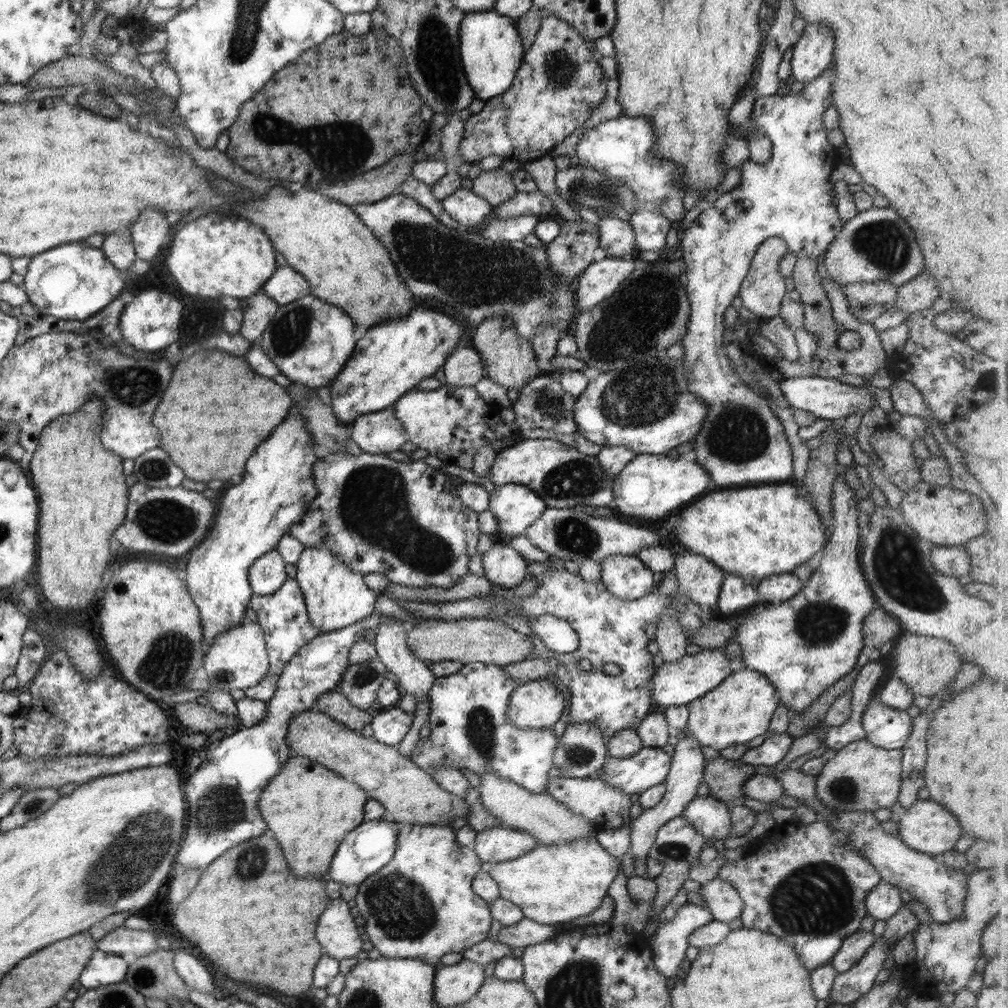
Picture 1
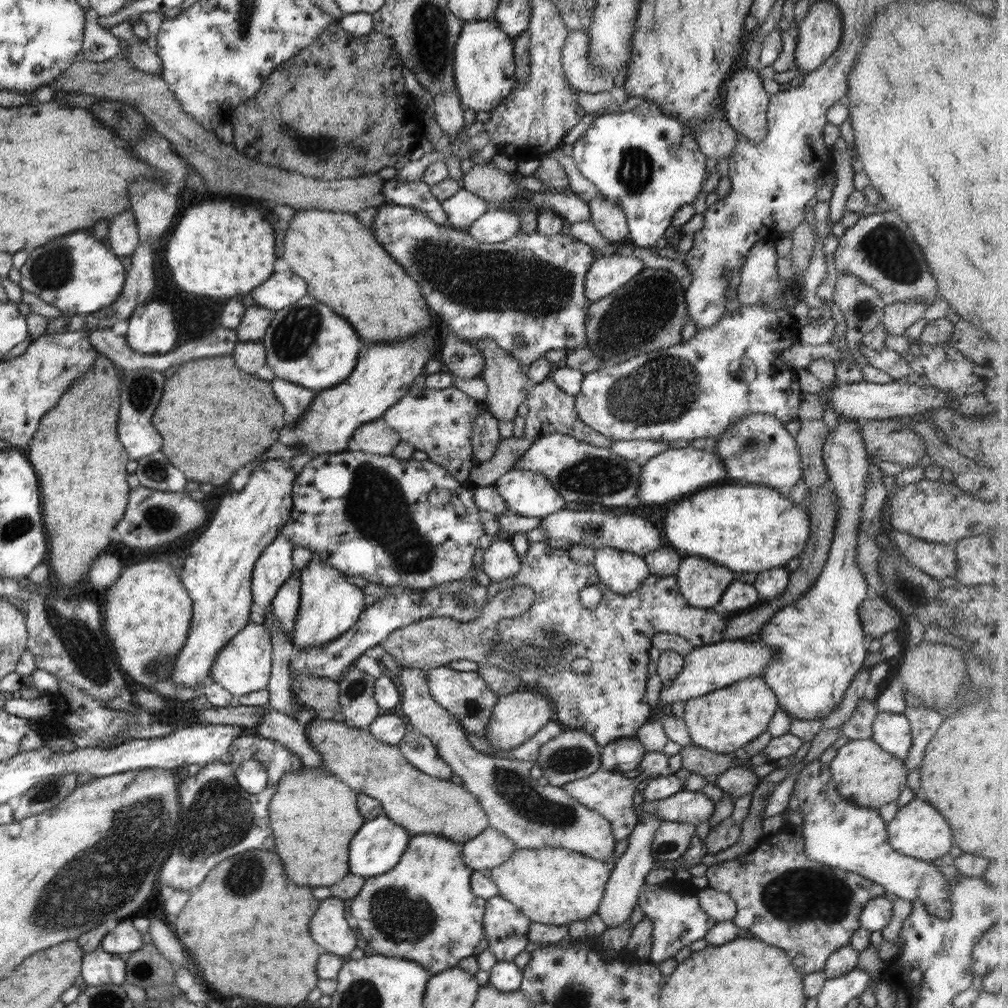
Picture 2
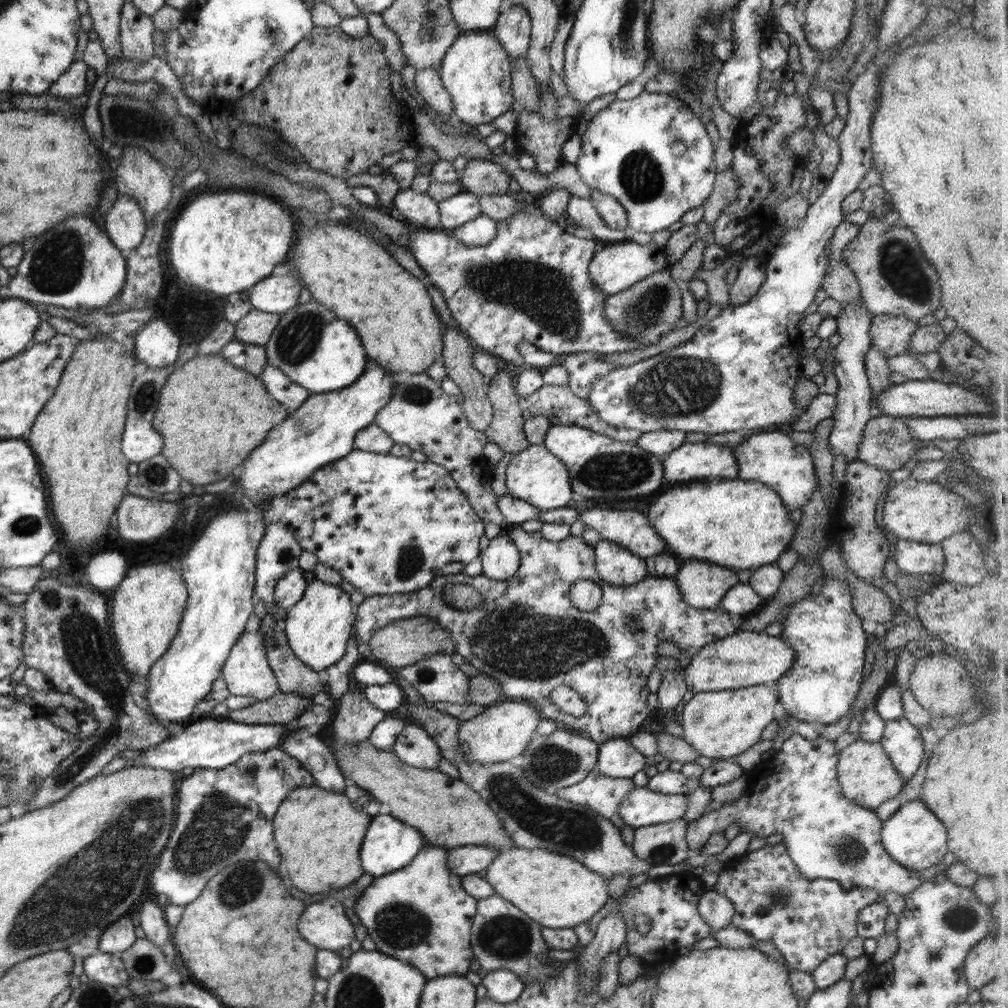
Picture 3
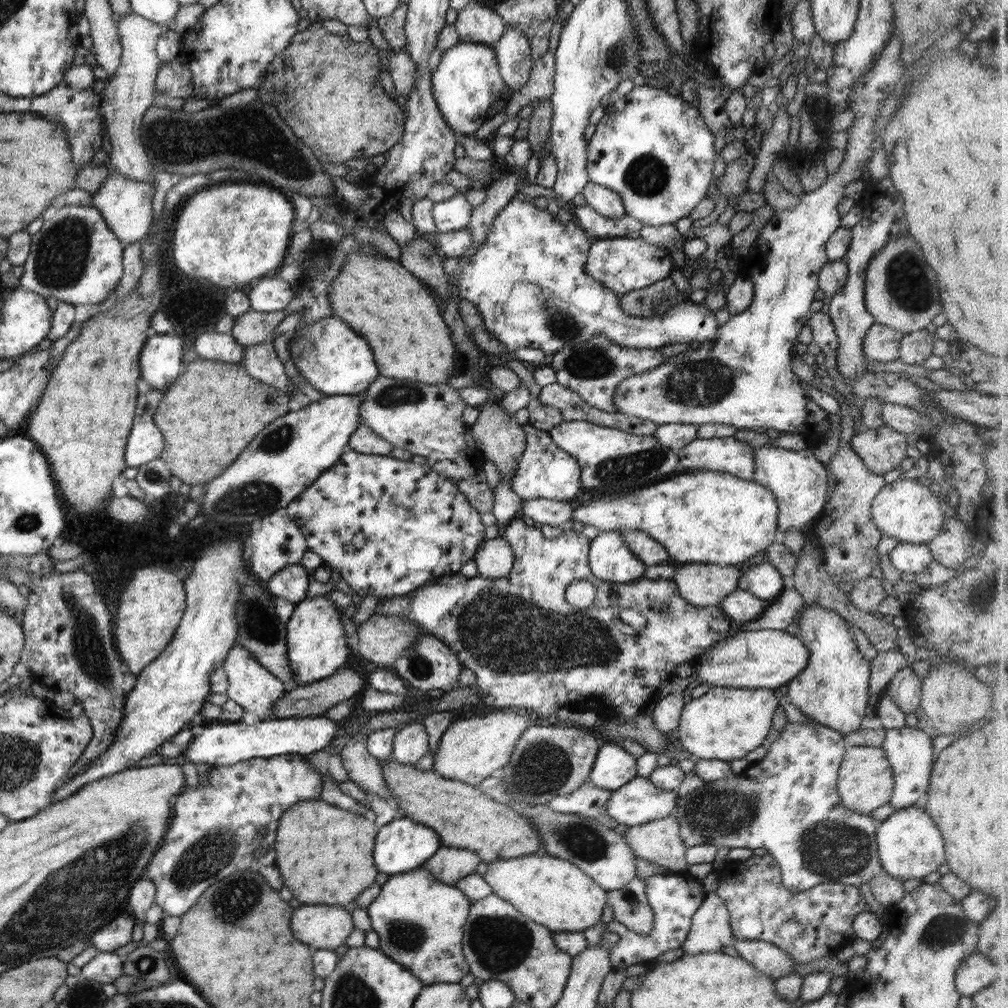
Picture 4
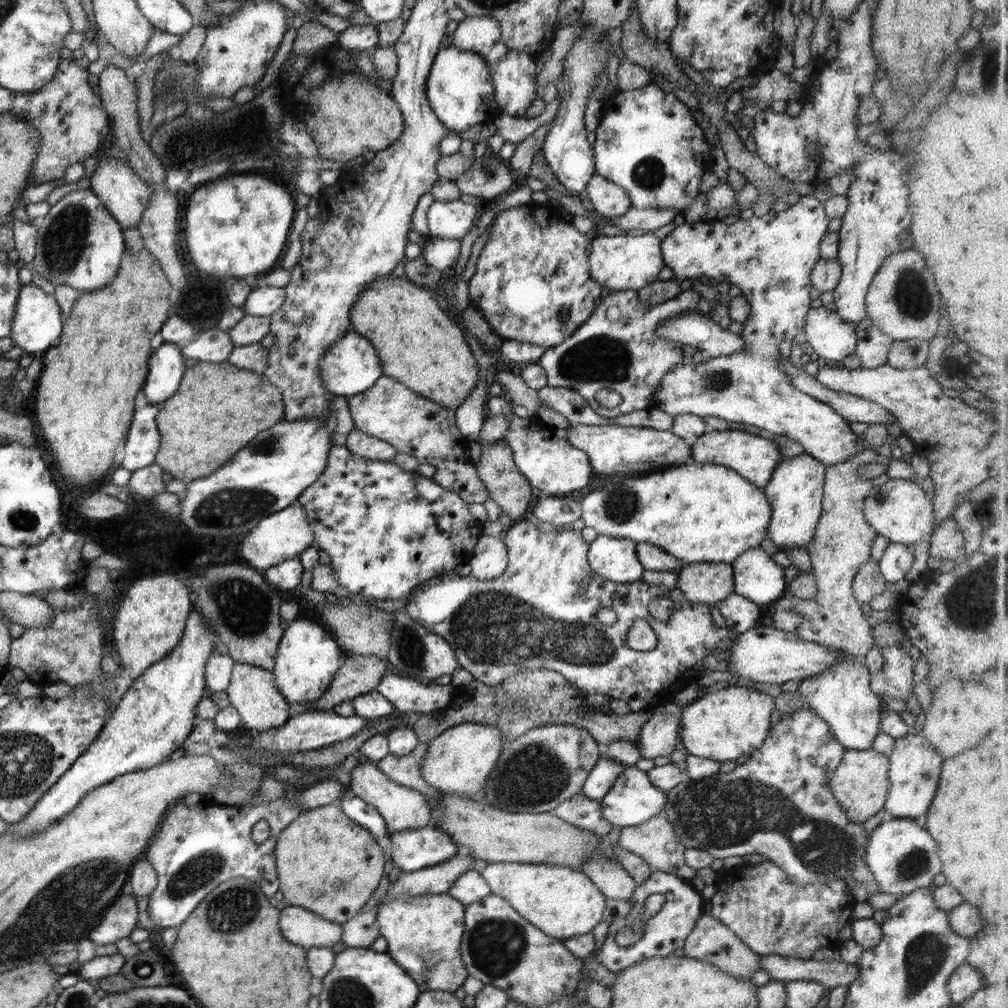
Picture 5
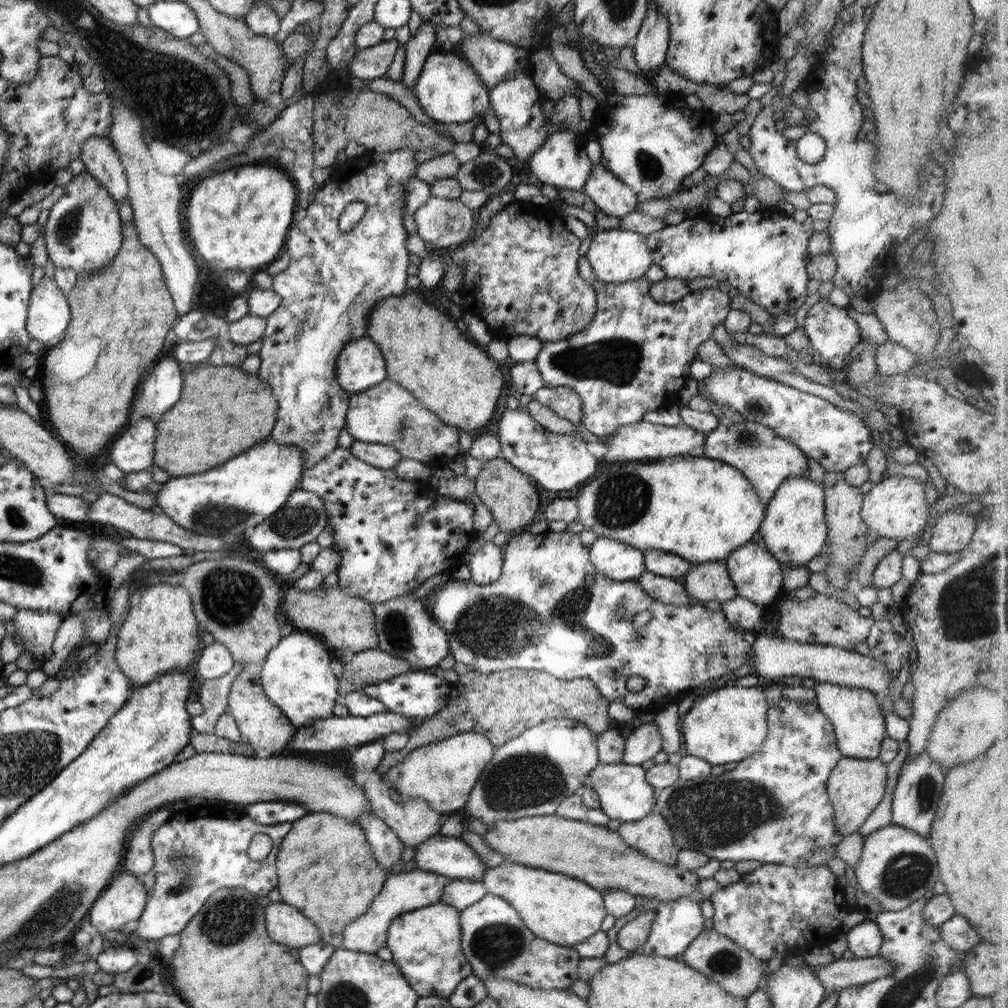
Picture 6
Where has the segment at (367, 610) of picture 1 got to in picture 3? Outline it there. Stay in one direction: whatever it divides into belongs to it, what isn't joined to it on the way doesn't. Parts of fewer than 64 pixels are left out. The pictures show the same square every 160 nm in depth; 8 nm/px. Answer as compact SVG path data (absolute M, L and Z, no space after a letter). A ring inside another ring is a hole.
M314 577L306 585L304 597L287 610L283 631L292 652L316 672L336 664L346 652L346 642L355 623L351 596L339 585Z

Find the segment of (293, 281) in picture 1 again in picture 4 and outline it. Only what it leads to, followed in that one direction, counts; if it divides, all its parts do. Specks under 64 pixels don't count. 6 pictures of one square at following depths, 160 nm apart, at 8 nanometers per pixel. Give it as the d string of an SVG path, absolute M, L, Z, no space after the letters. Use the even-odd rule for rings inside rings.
M278 276L261 277L256 286L247 289L251 308L258 312L284 311L296 295L295 287Z

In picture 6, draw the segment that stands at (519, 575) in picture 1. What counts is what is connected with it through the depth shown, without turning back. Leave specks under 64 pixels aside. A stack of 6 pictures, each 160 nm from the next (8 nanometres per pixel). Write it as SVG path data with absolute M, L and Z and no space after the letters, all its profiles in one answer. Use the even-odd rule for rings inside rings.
M484 542L467 563L471 581L478 586L491 585L502 576L503 549L492 542Z

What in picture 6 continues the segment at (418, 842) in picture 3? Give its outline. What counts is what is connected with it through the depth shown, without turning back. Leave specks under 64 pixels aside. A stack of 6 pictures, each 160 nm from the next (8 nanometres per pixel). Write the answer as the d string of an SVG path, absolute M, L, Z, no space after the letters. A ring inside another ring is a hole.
M438 834L423 840L415 847L416 852L413 860L418 869L447 876L450 880L470 879L473 881L481 881L483 872L488 868L482 862L482 859L478 857L474 849L465 843L462 838Z

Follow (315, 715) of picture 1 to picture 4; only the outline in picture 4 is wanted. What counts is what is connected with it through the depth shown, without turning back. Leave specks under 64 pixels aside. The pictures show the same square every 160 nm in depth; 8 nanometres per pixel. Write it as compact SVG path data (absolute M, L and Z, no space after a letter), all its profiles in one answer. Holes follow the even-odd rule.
M393 758L379 761L383 780L405 817L430 827L439 836L442 845L476 852L486 863L528 856L530 853L545 854L537 830L527 817L492 800L478 786L440 776L433 770L420 770Z

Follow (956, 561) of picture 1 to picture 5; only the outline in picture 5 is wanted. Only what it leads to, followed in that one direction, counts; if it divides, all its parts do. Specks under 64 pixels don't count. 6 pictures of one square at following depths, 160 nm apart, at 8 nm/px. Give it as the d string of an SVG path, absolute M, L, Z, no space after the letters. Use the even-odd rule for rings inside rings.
M890 543L879 562L882 576L889 582L904 579L914 564L913 548L904 544Z

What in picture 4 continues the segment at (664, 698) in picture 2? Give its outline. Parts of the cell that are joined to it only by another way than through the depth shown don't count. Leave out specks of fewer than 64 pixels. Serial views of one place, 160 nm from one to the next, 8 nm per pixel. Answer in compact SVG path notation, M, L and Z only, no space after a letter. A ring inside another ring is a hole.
M738 630L734 636L729 636L712 645L694 662L699 684L709 684L712 687L778 689L788 684L803 668L806 668L809 654L806 645L796 634L782 630Z

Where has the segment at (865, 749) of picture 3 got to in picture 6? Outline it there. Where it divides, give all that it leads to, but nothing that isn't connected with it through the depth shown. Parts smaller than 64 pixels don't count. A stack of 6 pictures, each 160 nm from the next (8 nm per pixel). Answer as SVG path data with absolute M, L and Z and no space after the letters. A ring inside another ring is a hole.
M842 756L832 769L827 780L827 793L835 812L835 825L839 835L856 832L864 821L874 812L886 792L888 776L887 763L880 759L850 758Z

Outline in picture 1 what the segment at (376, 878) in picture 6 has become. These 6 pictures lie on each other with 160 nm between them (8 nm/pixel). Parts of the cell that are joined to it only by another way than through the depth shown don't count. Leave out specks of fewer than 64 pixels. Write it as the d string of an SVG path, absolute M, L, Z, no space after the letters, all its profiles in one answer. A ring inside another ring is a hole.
M297 755L288 759L283 764L282 770L262 789L257 807L266 821L267 830L274 832L274 838L280 842L280 848L284 850L284 856L294 874L324 876L330 868L332 856L340 842L345 839L346 833L352 832L365 821L363 810L364 803L368 799L367 792L346 777L309 758Z

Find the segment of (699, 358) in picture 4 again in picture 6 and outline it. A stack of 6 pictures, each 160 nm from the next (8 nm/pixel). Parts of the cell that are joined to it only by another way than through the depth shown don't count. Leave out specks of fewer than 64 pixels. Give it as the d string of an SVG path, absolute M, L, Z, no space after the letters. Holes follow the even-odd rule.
M761 208L752 213L748 213L746 211L741 212L732 212L731 215L727 217L719 217L711 216L709 218L703 219L702 217L688 217L686 220L683 220L680 224L670 224L666 225L666 228L659 230L658 232L653 232L652 234L646 235L647 243L650 247L651 255L653 256L654 263L656 266L659 266L664 270L666 277L668 278L678 278L686 281L694 280L695 278L702 278L702 276L706 276L706 278L715 278L720 282L720 284L724 282L728 282L730 286L736 288L739 294L743 294L746 298L750 298L752 302L758 304L758 306L762 306L766 312L769 312L770 315L778 316L779 314L795 314L798 308L806 302L807 296L807 286L809 277L806 272L806 265L808 264L810 254L807 252L807 246L809 243L809 238L815 233L814 229L812 229L812 219L809 217L804 220L804 222L797 222L794 217L789 214L785 214L781 209L765 209ZM742 367L714 369L712 374L701 382L705 386L702 397L712 400L716 406L728 406L736 410L745 420L759 422L771 428L778 436L799 446L800 450L825 472L840 474L856 464L864 464L875 445L871 430L864 425L862 418L836 408L819 396L776 383L751 370Z

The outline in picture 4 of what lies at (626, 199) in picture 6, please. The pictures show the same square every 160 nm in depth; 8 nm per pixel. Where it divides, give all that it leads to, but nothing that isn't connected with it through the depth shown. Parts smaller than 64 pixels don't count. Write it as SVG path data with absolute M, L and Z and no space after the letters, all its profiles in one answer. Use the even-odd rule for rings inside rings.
M589 182L581 192L584 194L586 204L591 206L598 214L614 220L625 215L622 199L613 190Z

